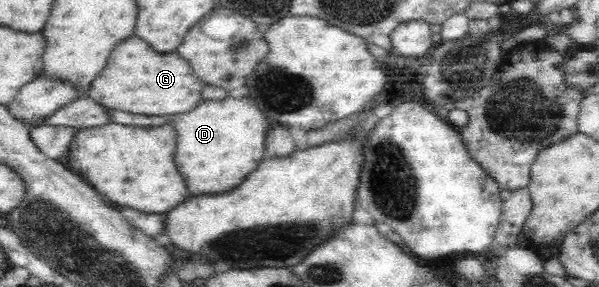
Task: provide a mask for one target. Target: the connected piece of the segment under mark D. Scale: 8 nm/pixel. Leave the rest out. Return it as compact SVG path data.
M227 96L222 101L202 100L192 111L177 113L172 125L177 134L174 162L184 178L189 196L229 194L237 189L264 159L266 129L270 127L270 121L265 119L258 106L246 97Z

